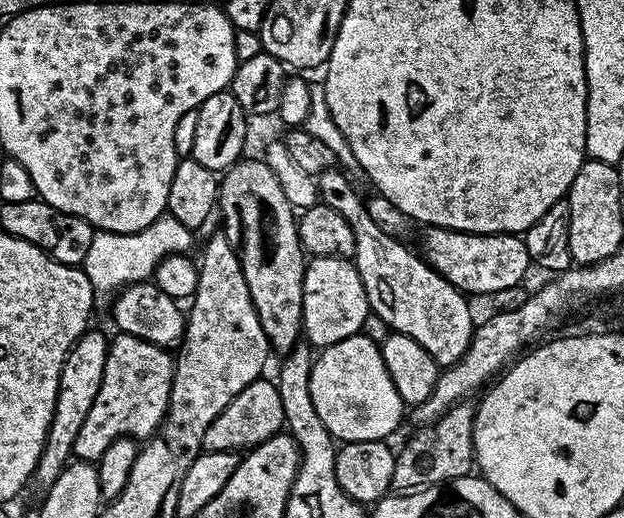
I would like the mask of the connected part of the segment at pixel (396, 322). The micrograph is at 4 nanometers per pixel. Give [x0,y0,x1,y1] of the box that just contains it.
[316,169,476,368]

